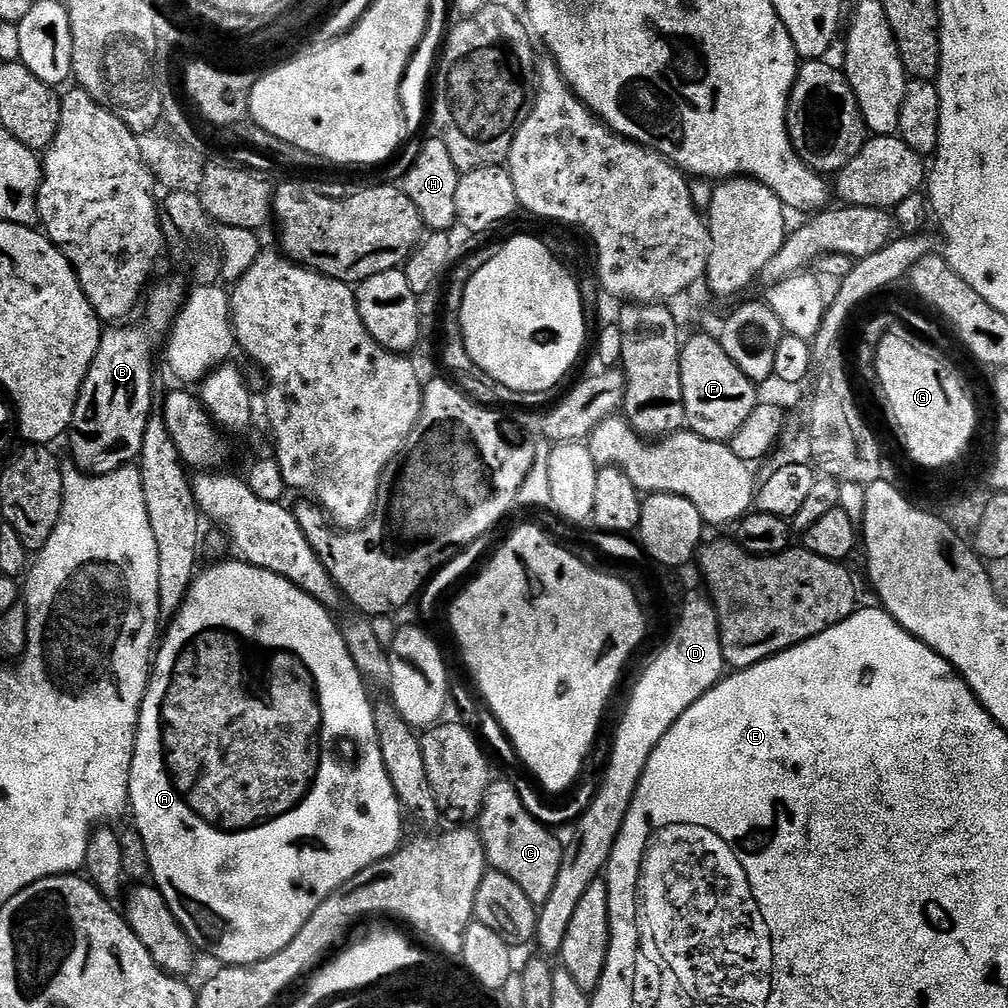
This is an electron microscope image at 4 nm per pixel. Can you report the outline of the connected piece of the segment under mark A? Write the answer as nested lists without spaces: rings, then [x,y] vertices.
[[[235,559],[228,560],[225,564],[216,564],[213,568],[206,569],[205,572],[203,569],[195,577],[180,611],[167,625],[168,633],[165,636],[163,633],[162,639],[159,641],[158,651],[154,656],[154,667],[150,672],[148,690],[144,694],[144,701],[140,707],[140,721],[136,723],[136,749],[132,759],[130,786],[128,787],[130,812],[136,815],[134,827],[142,834],[142,842],[146,842],[146,854],[150,854],[150,876],[155,887],[159,888],[160,893],[164,895],[170,910],[174,910],[174,918],[178,918],[178,922],[188,931],[188,936],[197,949],[204,951],[205,948],[214,959],[221,960],[219,963],[224,966],[253,964],[259,960],[268,960],[274,954],[278,954],[278,950],[290,946],[290,942],[294,942],[298,930],[302,930],[302,926],[306,926],[310,914],[314,914],[314,910],[318,910],[318,906],[322,906],[322,902],[326,902],[326,898],[330,898],[330,894],[334,894],[342,885],[350,882],[350,878],[362,874],[362,870],[366,870],[366,866],[370,866],[376,860],[386,859],[387,856],[392,855],[397,848],[401,847],[402,839],[400,840],[400,835],[404,832],[405,820],[402,815],[400,800],[394,794],[394,786],[390,782],[390,774],[386,770],[386,762],[382,758],[380,739],[376,729],[374,700],[368,697],[366,689],[360,688],[362,677],[354,658],[349,657],[350,650],[346,650],[341,625],[339,623],[336,625],[332,621],[331,614],[333,613],[327,607],[316,601],[311,594],[301,590],[298,585],[291,584],[286,578],[271,573],[268,569],[256,568],[243,559]]]

